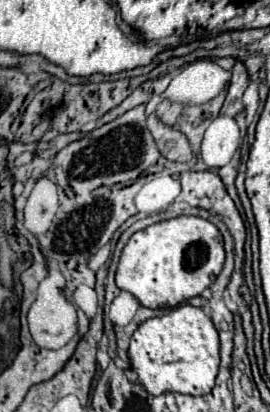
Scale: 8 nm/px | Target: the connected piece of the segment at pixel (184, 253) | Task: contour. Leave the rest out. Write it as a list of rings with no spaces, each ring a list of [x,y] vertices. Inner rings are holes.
[[[180,216],[172,220],[164,220],[148,226],[146,230],[136,232],[122,250],[120,264],[116,270],[116,286],[126,290],[138,298],[138,302],[146,308],[174,308],[194,296],[200,296],[206,288],[212,286],[216,276],[224,266],[224,242],[218,228],[198,216]]]

